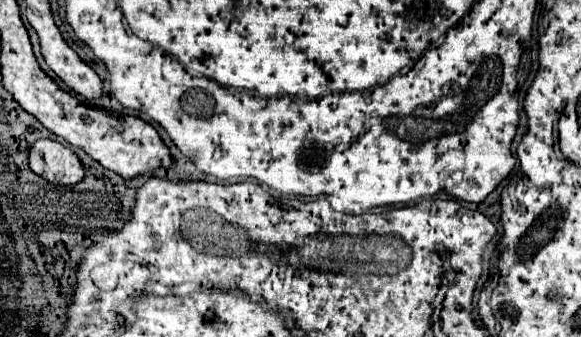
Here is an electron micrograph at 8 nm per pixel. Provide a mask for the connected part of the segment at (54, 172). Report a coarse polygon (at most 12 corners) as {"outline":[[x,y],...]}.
{"outline":[[39,139],[29,167],[55,185],[85,179],[81,159],[59,141]]}

